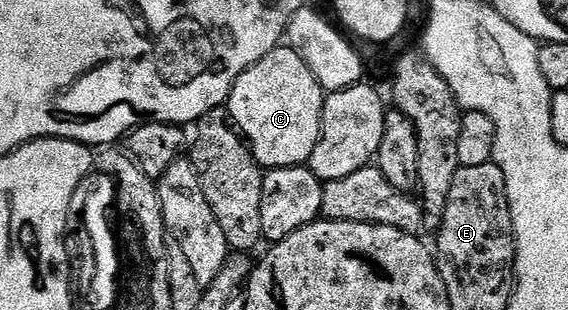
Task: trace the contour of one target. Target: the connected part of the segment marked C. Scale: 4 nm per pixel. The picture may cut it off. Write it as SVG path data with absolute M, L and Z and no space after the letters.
M281 45L266 57L259 59L253 67L246 68L237 77L236 84L228 94L226 112L228 111L229 116L227 115L227 118L234 124L246 147L252 150L253 157L264 166L264 169L298 167L311 160L320 140L320 118L324 112L325 98L324 88L316 80L314 73L310 73L302 57L298 57L298 53L291 47Z

